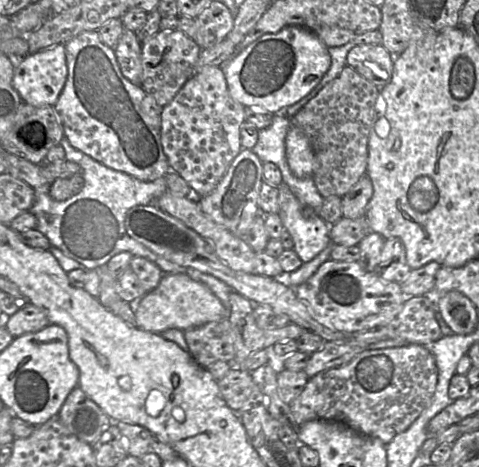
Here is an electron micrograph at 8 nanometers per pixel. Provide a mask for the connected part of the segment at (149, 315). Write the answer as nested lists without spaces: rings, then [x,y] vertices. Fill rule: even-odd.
[[[164,274],[158,286],[134,304],[136,326],[146,332],[161,333],[168,329],[185,331],[208,322],[228,318],[228,310],[203,283],[186,274]]]

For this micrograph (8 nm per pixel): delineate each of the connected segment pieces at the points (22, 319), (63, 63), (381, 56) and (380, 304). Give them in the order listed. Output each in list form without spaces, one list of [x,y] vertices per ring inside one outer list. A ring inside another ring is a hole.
[[[29,304],[9,317],[5,317],[3,325],[14,337],[42,330],[50,324],[46,311]]]
[[[64,44],[29,53],[15,63],[13,87],[21,100],[32,106],[54,106],[65,86],[68,66]]]
[[[382,44],[361,45],[350,50],[346,64],[380,90],[391,80],[394,58]],[[376,64],[386,71],[387,79],[379,79],[374,75],[372,68],[376,67]]]
[[[332,259],[322,263],[316,272],[294,288],[294,291],[318,322],[331,330],[349,333],[388,325],[402,310],[407,298],[399,283],[382,280],[375,272],[363,269],[358,261]]]

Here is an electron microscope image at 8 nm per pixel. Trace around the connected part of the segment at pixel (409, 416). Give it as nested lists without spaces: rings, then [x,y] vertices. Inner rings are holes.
[[[419,344],[366,349],[348,363],[309,378],[289,408],[296,427],[310,420],[336,421],[388,444],[430,405],[437,381],[435,358]]]

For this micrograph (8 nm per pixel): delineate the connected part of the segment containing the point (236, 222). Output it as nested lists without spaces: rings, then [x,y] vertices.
[[[242,148],[216,188],[207,196],[197,198],[204,212],[235,236],[243,237],[260,213],[259,195],[263,182],[263,164],[252,150]]]

